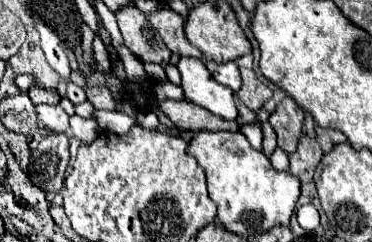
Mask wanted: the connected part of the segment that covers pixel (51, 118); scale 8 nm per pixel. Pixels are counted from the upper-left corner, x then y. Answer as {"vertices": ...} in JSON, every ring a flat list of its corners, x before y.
{"vertices":[[36,105,36,115,38,119,50,129,50,131,60,131,68,133,68,113,60,105]]}

